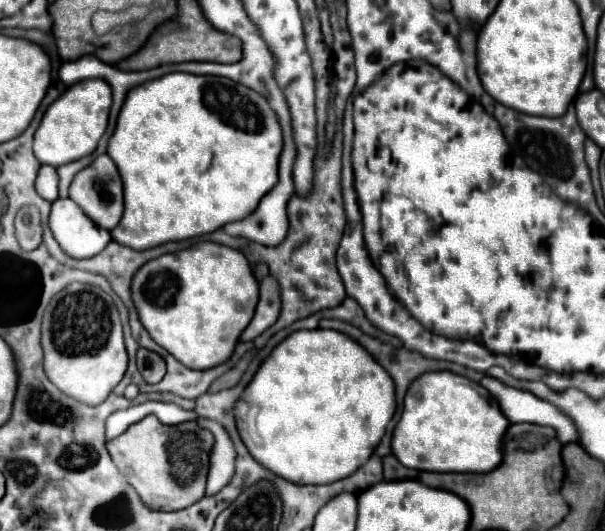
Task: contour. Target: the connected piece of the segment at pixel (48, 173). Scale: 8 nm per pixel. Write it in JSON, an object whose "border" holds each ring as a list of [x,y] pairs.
{"border":[[[42,165],[40,171],[38,171],[34,187],[36,187],[36,193],[40,197],[44,197],[46,201],[58,199],[58,175],[56,175],[56,169],[50,167],[50,165]]]}

